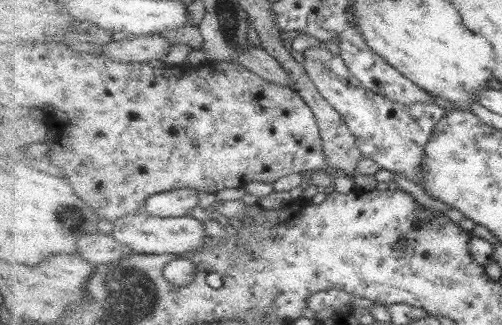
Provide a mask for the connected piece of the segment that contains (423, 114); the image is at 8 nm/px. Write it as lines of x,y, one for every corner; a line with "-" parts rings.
322,42
306,48
303,57
307,74
356,136
362,156
374,160
381,169
400,172
416,185
421,185
421,163
426,157
426,144
438,122
445,116
444,108
436,104
403,104
374,93
349,70
340,54
328,51

